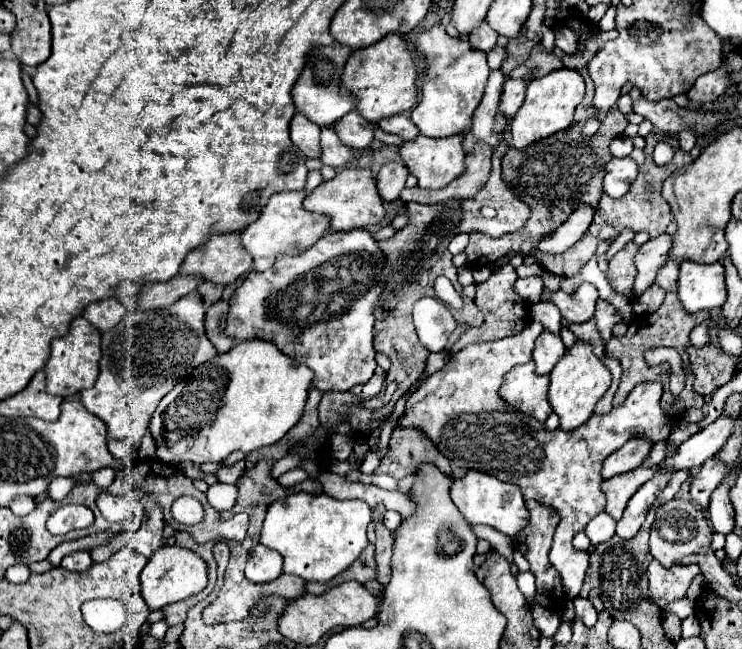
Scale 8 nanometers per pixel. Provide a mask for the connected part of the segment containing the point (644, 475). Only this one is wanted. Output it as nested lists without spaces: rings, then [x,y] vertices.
[[[636,467],[628,473],[614,475],[606,481],[602,481],[602,491],[606,493],[606,513],[610,513],[616,521],[622,517],[630,497],[648,481],[652,479],[652,469],[648,467]]]

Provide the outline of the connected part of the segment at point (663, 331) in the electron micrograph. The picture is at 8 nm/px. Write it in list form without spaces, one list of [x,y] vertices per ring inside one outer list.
[[[666,293],[664,303],[660,305],[660,309],[652,315],[638,315],[632,319],[632,323],[628,325],[628,331],[624,337],[612,337],[606,345],[606,353],[614,359],[618,359],[622,363],[622,381],[618,385],[618,391],[614,395],[614,407],[618,407],[628,393],[638,385],[638,383],[646,383],[650,381],[650,371],[652,367],[644,361],[644,351],[654,349],[654,347],[674,347],[676,351],[686,351],[686,347],[690,347],[690,331],[708,321],[710,313],[708,311],[698,311],[698,313],[686,313],[676,297],[676,293]]]

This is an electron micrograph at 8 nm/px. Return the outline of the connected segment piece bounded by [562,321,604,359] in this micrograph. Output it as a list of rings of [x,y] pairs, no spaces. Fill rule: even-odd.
[[[562,321],[562,327],[570,329],[580,341],[590,343],[596,357],[600,357],[600,359],[604,357],[604,343],[602,343],[602,339],[600,339],[600,335],[596,331],[594,321],[586,321],[586,323],[566,323],[566,321]]]

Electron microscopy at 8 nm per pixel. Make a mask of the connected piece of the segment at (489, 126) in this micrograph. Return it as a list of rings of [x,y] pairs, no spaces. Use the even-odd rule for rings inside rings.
[[[492,71],[488,85],[486,85],[484,99],[478,105],[478,109],[474,111],[474,125],[464,135],[464,151],[466,153],[474,151],[476,143],[486,143],[490,147],[498,145],[500,137],[494,131],[494,117],[496,117],[496,107],[498,107],[500,95],[502,95],[502,83],[504,83],[502,71]]]

